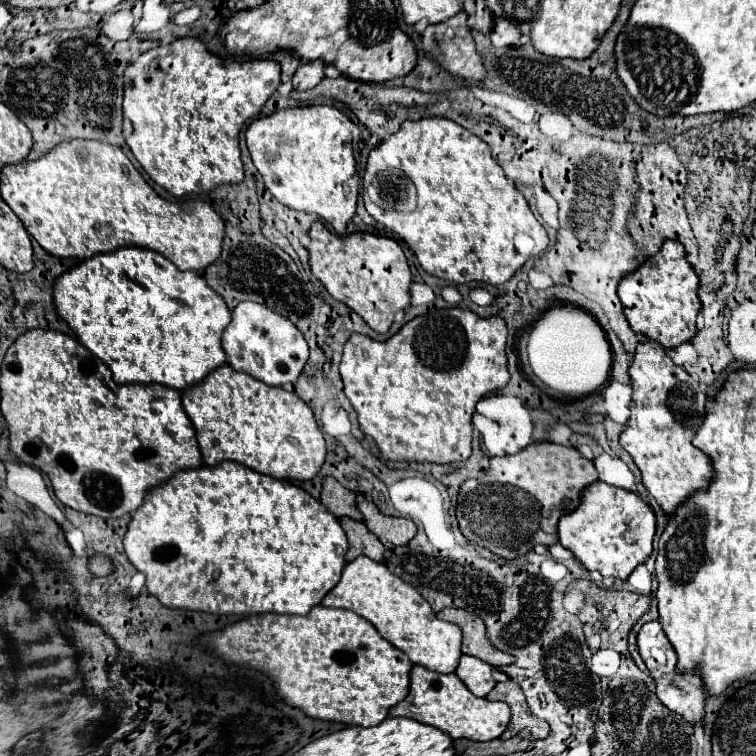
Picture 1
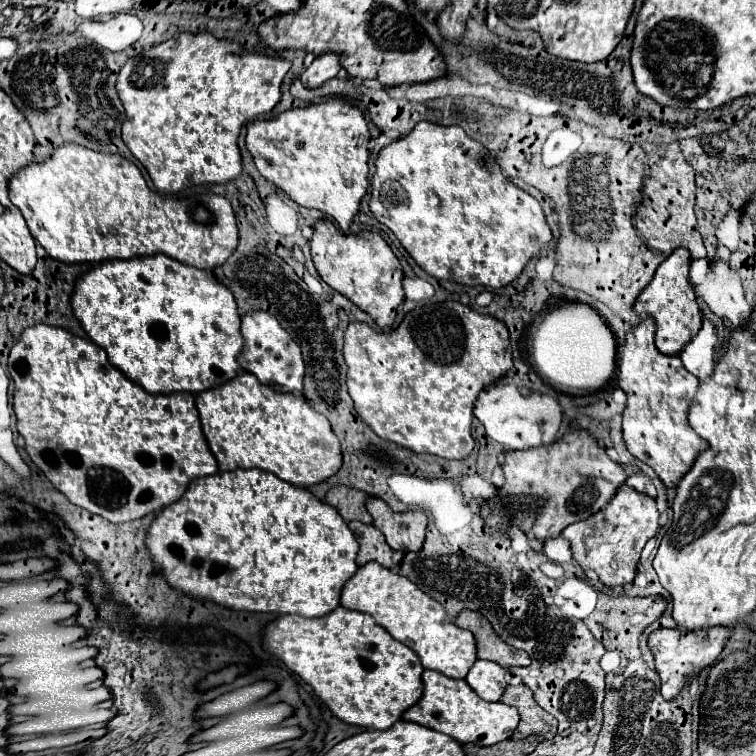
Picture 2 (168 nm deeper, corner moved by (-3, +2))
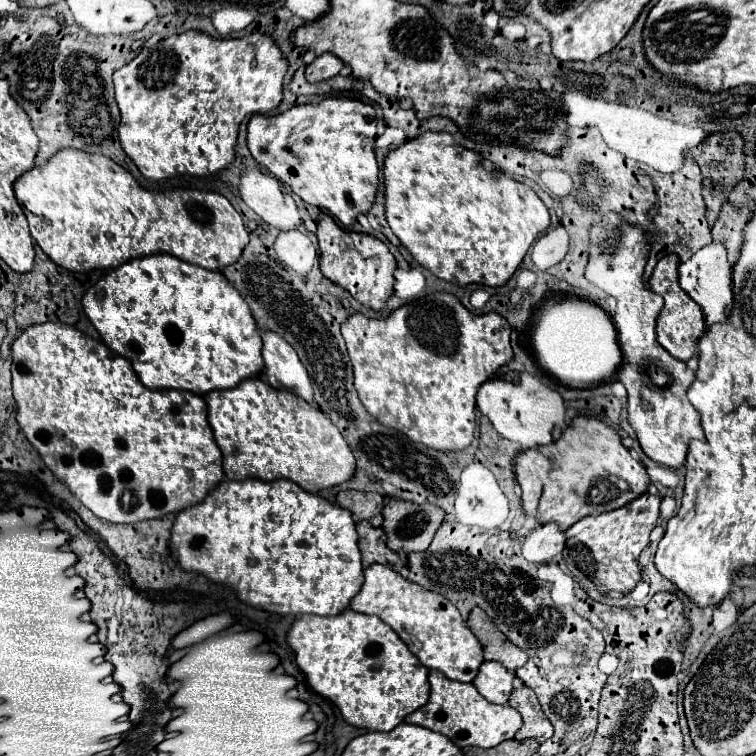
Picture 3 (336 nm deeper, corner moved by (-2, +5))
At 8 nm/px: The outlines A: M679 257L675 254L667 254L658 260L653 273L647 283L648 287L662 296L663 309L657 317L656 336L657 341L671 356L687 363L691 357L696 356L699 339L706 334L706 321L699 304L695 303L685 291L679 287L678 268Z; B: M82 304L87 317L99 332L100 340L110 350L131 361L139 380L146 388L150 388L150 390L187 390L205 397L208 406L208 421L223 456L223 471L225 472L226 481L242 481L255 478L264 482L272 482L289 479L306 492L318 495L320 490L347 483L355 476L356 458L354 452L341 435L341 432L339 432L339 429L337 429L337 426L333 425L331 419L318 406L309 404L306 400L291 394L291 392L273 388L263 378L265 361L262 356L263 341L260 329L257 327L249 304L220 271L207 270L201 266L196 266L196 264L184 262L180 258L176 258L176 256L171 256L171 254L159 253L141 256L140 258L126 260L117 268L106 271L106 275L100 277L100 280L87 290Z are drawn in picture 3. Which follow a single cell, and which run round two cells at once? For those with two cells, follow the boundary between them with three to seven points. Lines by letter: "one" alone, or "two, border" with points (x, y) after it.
A: one
B: two, border (262, 376), (248, 377), (234, 387), (215, 389), (209, 391), (204, 396)

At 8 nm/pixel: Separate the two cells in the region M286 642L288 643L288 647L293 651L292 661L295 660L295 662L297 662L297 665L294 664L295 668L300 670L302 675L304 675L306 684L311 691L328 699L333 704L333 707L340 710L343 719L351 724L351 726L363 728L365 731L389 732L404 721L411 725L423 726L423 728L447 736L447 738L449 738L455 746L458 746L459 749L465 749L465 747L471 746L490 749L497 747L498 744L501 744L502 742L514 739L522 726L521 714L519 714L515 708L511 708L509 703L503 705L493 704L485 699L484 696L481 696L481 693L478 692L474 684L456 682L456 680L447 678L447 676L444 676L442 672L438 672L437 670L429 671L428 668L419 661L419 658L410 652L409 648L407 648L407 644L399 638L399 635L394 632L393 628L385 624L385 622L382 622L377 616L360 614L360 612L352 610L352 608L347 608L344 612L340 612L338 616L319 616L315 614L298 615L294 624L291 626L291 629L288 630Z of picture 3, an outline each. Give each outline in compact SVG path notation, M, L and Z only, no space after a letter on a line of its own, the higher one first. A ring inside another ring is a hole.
M347 608L338 616L298 615L288 630L286 642L293 651L292 661L297 662L294 666L304 675L307 686L338 708L343 719L351 726L365 731L389 732L429 700L430 671L410 652L393 628L377 616L360 614L352 608Z
M430 670L429 700L423 707L406 716L404 722L423 726L433 732L443 734L458 746L490 749L507 740L514 739L522 726L522 716L508 704L496 705L481 696L472 683L456 682L442 672Z

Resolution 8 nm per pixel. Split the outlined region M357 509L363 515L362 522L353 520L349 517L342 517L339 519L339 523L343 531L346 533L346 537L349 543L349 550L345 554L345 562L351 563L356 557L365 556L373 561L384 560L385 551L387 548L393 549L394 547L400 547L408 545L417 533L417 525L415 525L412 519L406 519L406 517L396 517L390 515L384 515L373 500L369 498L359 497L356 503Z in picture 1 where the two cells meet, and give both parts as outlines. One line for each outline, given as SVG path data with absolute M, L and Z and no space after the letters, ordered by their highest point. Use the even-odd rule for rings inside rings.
M365 496L357 499L356 506L363 515L362 523L377 536L385 548L408 545L417 533L417 525L412 519L384 515L375 502Z
M342 517L339 519L339 523L345 531L349 543L349 550L345 554L346 563L351 563L359 556L369 557L369 559L378 561L378 563L384 560L383 556L387 548L377 539L377 536L371 533L365 523L349 517Z

